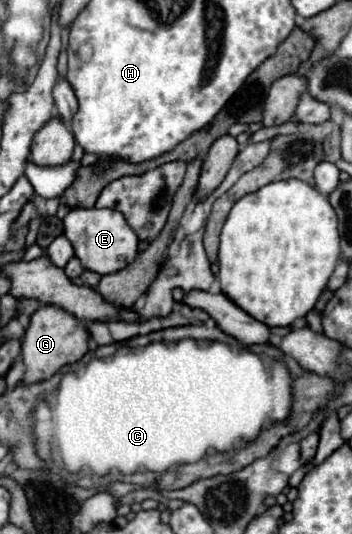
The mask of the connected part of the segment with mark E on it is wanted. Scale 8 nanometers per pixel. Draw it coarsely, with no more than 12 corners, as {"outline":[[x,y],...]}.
{"outline":[[71,209],[65,237],[83,269],[111,275],[139,239],[113,209]]}

